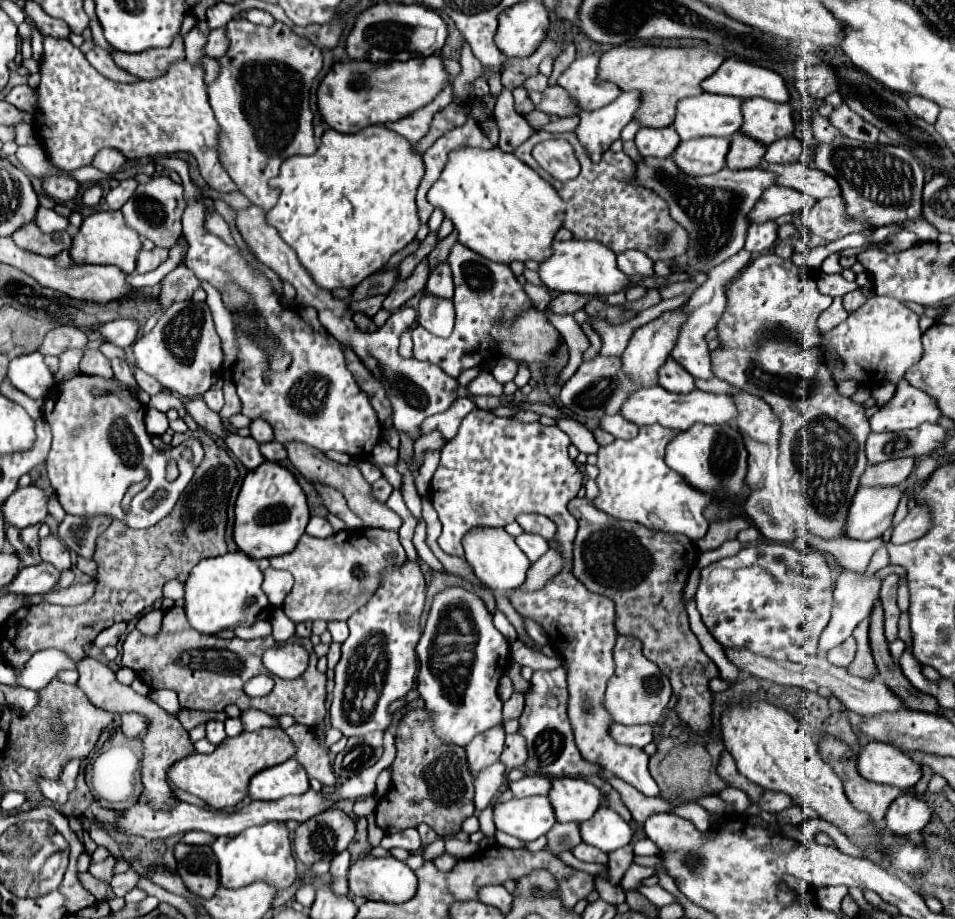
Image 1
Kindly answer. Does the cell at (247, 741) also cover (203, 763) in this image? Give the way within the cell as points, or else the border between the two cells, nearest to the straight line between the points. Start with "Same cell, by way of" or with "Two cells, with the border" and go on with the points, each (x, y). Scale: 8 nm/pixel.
Same cell, by way of (225, 751)

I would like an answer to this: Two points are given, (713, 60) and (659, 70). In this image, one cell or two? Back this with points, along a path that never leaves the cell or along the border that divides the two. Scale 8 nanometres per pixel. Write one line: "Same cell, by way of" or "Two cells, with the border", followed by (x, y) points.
Same cell, by way of (683, 62)

